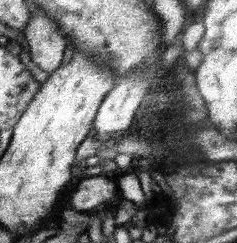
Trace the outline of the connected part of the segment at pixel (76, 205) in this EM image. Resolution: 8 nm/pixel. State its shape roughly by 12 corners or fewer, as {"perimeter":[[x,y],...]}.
{"perimeter":[[90,177],[69,193],[67,206],[87,212],[118,197],[116,184]]}

